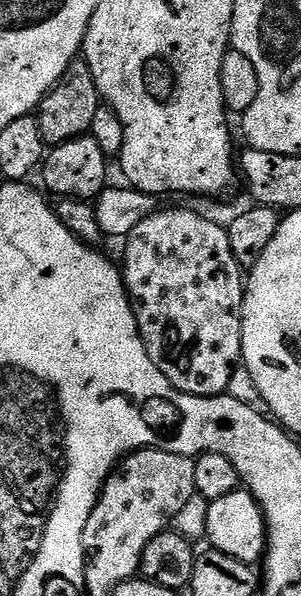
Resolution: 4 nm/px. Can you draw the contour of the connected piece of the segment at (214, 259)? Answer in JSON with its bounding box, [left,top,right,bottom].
[123,206,247,394]

